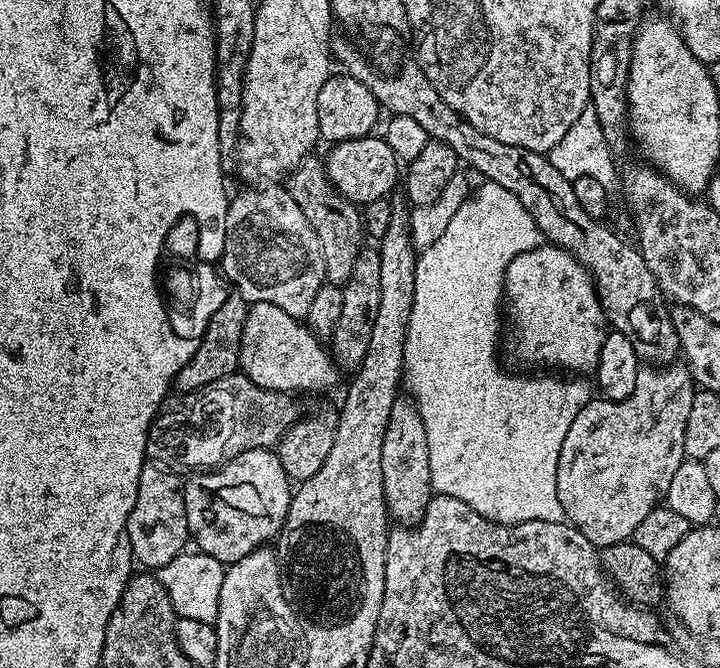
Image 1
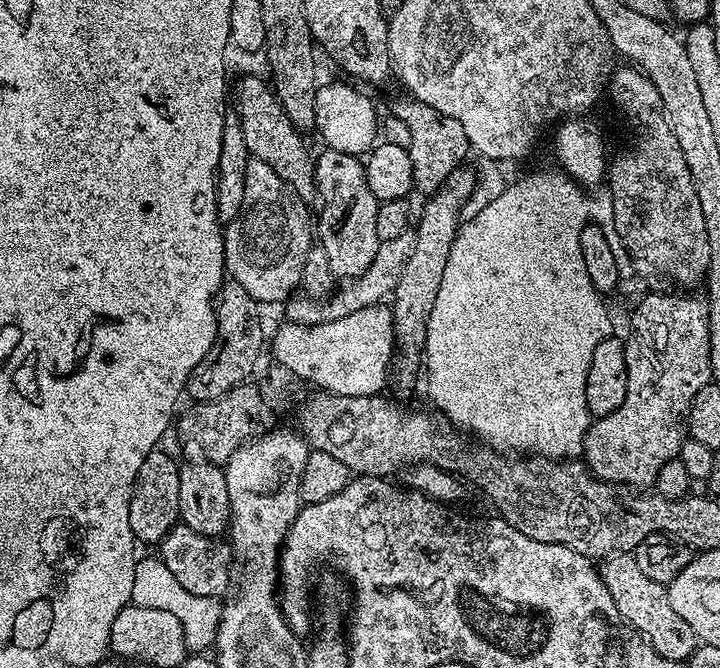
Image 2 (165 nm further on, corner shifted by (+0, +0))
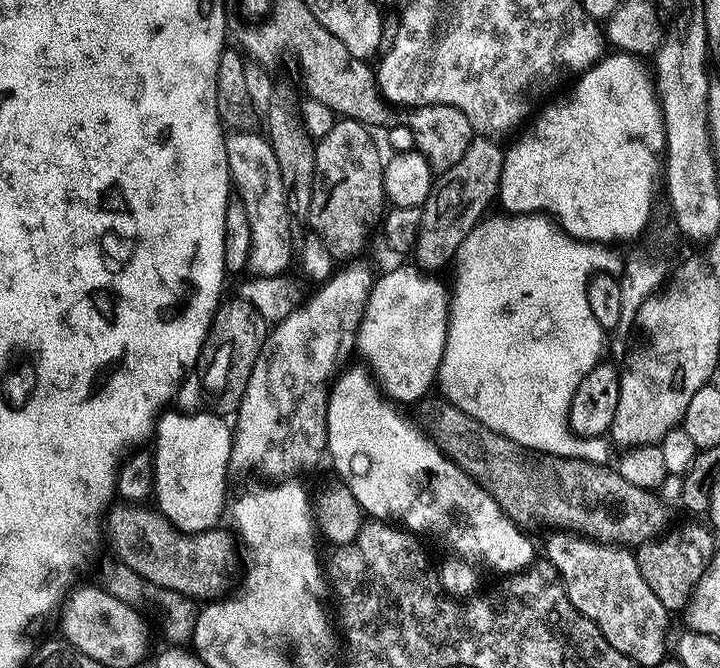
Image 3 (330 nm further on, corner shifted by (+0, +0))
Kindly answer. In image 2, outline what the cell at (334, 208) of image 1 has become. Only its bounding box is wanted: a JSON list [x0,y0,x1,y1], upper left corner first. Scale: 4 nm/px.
[234,76,318,201]

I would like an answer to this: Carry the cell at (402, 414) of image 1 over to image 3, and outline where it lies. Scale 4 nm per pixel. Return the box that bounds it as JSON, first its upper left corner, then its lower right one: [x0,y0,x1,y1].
[414,134,505,270]

